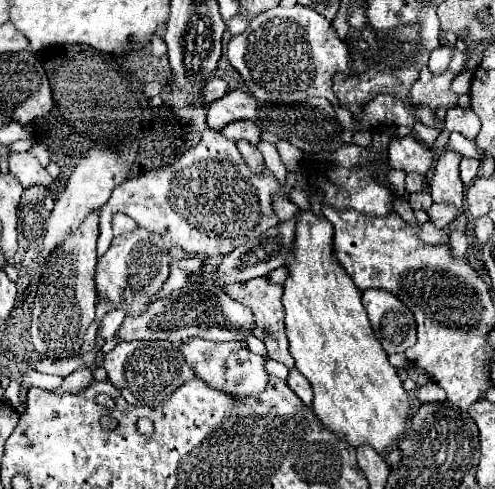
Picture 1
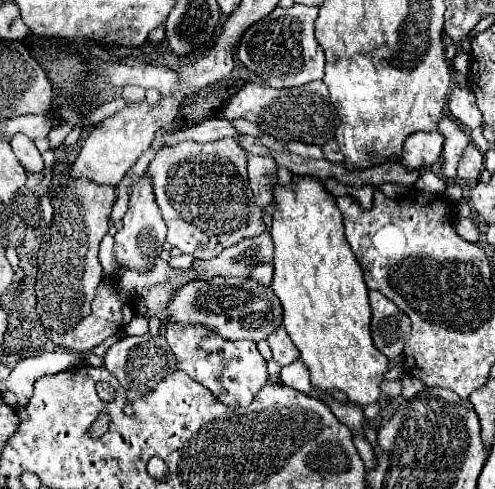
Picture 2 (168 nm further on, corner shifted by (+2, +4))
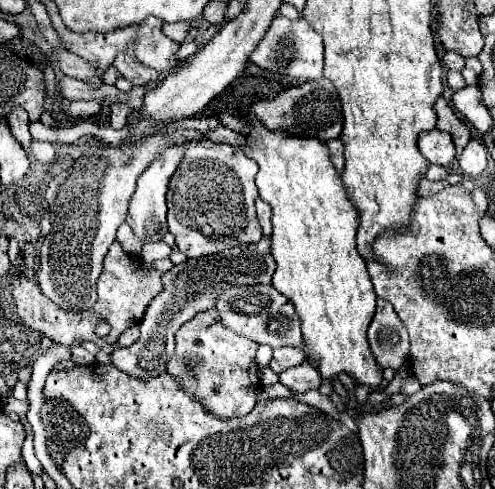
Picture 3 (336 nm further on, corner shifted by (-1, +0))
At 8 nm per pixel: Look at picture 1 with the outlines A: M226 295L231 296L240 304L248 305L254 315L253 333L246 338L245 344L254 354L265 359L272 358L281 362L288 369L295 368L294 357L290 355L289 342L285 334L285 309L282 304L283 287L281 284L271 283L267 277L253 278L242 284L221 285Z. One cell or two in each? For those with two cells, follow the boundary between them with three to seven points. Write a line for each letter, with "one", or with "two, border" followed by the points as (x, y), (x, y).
A: two, border (252, 334), (264, 344), (269, 357)

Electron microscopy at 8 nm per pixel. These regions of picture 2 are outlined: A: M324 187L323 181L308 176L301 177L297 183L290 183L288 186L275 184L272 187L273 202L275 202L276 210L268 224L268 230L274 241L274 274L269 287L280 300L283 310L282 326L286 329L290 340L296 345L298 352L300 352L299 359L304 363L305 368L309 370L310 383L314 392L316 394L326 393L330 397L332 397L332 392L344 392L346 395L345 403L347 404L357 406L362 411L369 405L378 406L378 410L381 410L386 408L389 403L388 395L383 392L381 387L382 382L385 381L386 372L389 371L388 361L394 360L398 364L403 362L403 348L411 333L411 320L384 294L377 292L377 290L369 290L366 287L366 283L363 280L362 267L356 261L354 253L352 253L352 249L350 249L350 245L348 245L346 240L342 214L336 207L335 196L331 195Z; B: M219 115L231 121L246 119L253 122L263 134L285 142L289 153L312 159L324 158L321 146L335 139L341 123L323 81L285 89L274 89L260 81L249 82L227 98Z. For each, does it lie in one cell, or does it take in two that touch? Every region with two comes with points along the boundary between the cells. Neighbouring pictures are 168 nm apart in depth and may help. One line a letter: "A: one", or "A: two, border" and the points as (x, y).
A: two, border (369, 290), (367, 295), (370, 306), (370, 335), (373, 344), (389, 359)
B: two, border (286, 143), (296, 140), (317, 144), (320, 147)

